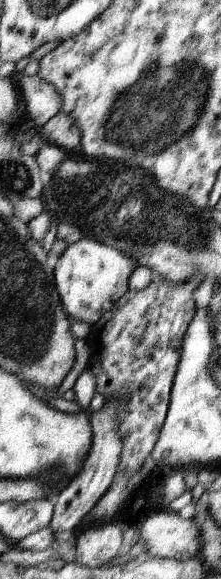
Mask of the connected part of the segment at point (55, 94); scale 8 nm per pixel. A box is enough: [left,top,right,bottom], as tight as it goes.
[20,74,62,130]

